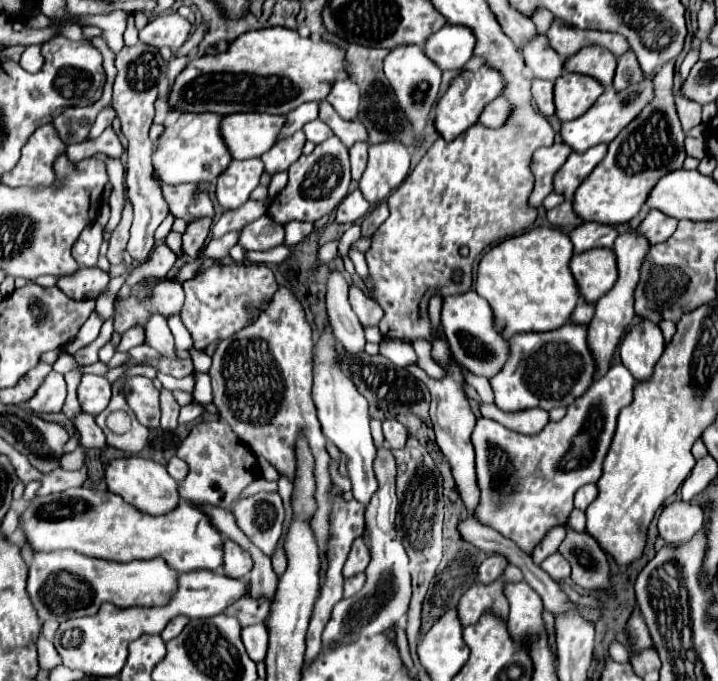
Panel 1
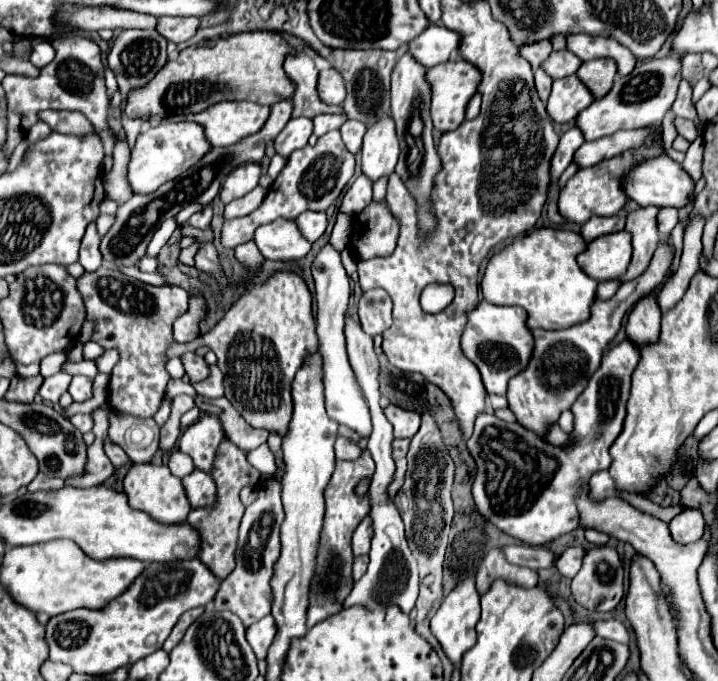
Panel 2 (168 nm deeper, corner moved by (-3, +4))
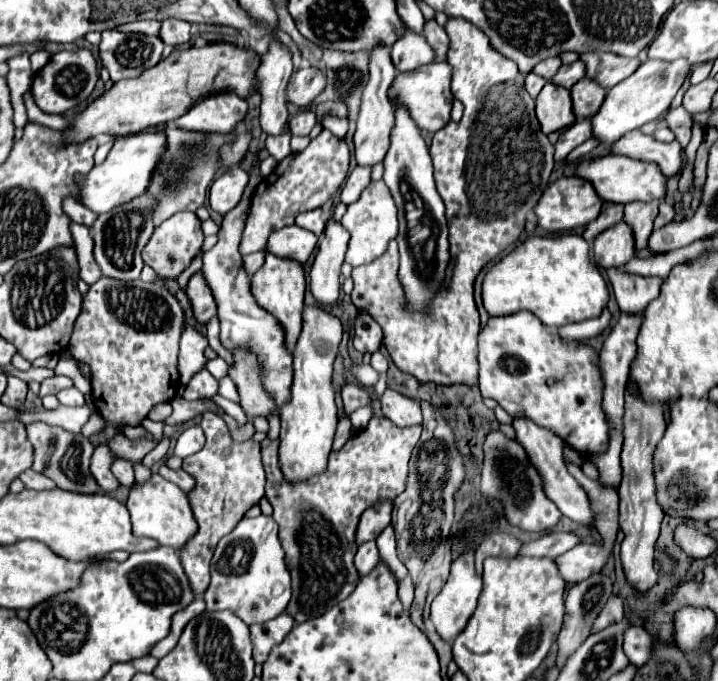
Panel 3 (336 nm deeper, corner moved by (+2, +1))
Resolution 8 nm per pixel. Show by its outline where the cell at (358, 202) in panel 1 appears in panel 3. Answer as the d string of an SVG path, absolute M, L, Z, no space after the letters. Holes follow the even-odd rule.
M356 165L356 167L352 169L352 173L348 175L348 179L346 179L346 183L344 183L344 189L342 189L342 193L340 193L342 203L350 205L352 201L356 201L368 183L370 183L370 167Z

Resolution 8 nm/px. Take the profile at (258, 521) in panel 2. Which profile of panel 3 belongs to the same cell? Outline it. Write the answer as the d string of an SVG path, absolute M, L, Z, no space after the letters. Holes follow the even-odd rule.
M244 517L230 535L216 545L210 563L210 587L204 593L208 611L230 609L246 625L264 623L284 613L290 601L290 575L284 563L284 549L278 539L278 527L272 517Z

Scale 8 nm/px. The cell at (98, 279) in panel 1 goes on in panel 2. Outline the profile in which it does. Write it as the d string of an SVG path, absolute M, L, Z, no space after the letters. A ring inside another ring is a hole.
M101 266L97 272L85 272L81 278L77 278L77 290L85 298L87 308L87 320L97 320L97 330L93 334L93 340L101 344L103 348L117 348L121 354L121 360L113 368L111 384L109 384L109 404L115 412L123 414L135 414L141 418L153 418L155 412L161 408L161 402L165 398L165 386L169 380L169 374L165 370L165 350L173 342L171 326L181 312L187 308L187 292L181 286L151 286L141 280L129 278L121 274L119 270Z

